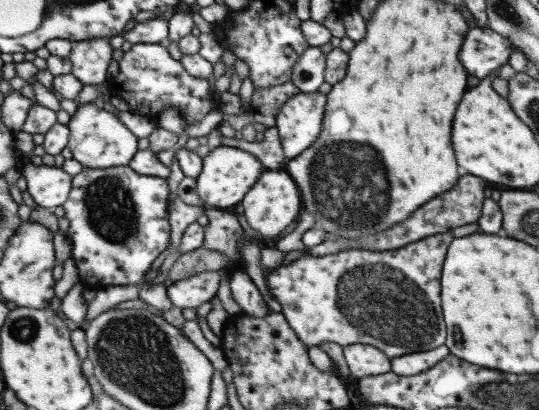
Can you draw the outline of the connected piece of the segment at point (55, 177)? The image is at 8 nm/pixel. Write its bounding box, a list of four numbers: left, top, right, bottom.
[21,164,72,209]

